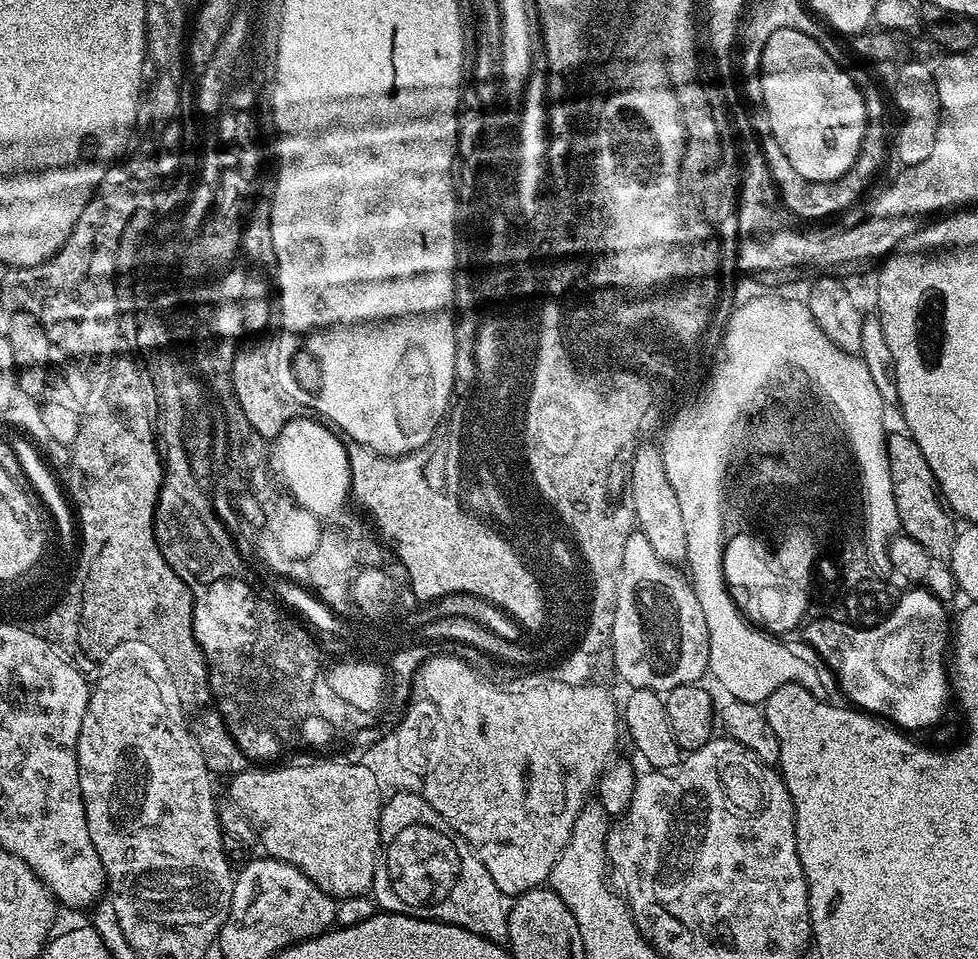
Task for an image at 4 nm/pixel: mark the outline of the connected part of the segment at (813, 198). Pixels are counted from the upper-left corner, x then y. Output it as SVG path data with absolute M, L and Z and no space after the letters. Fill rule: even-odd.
M853 67L851 73L853 82L860 87L862 98L866 102L868 125L866 126L866 134L862 138L858 158L854 162L854 166L850 166L850 170L846 170L846 174L842 178L837 180L807 180L802 178L802 174L798 174L798 170L794 170L790 166L790 158L786 158L786 154L782 154L782 146L778 146L778 142L771 134L764 134L764 137L758 140L758 147L764 156L764 166L769 168L769 174L772 176L772 181L779 195L779 203L785 209L788 207L800 220L824 220L827 216L839 217L841 213L857 203L858 200L856 199L867 190L868 183L876 175L881 175L887 154L883 145L883 131L887 127L886 111L883 108L885 93L872 81L872 76L866 69Z

